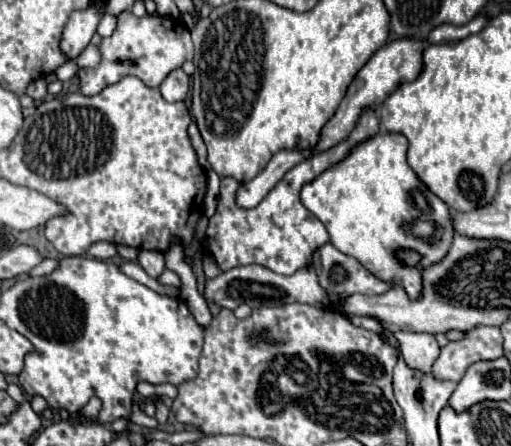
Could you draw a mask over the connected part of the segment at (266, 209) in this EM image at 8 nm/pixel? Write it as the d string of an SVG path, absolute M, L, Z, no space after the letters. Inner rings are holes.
M371 108L363 110L363 114L359 116L359 122L355 124L355 128L347 136L347 140L335 144L333 148L329 148L325 152L317 152L311 158L293 166L285 174L285 178L281 182L277 182L277 186L263 198L263 202L251 210L237 208L237 204L235 204L237 180L223 178L217 210L215 210L215 216L209 220L207 238L205 238L207 252L211 252L217 266L221 266L221 270L231 270L237 266L257 264L257 266L269 268L269 270L273 270L277 274L285 274L285 276L295 274L295 270L299 270L303 266L309 266L313 252L319 246L329 242L329 234L327 234L325 226L301 203L300 194L303 186L307 182L311 182L311 178L317 178L319 174L323 174L323 170L327 170L327 166L335 166L335 162L341 162L347 156L347 150L351 150L351 146L355 146L355 142L365 142L367 138L373 138L375 134L379 134L379 130L381 128L379 128L375 112Z

